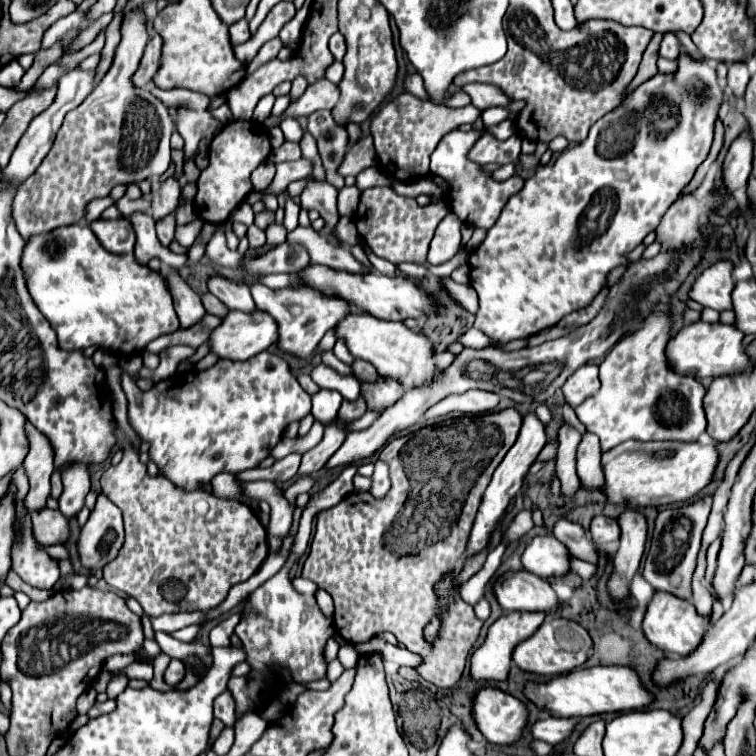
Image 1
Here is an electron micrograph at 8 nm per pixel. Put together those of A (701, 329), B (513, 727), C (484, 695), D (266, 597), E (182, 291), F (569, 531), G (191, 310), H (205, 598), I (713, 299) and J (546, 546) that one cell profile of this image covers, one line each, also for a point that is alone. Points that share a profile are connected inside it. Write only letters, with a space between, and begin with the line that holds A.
A
B C
D
E G
F
H
I
J

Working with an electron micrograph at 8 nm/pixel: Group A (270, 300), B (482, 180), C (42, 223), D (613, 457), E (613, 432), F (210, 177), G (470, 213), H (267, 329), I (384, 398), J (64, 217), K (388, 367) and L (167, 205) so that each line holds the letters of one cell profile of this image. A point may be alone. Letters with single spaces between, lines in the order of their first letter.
A
B G
C J
D
E
F
H
I
K
L

